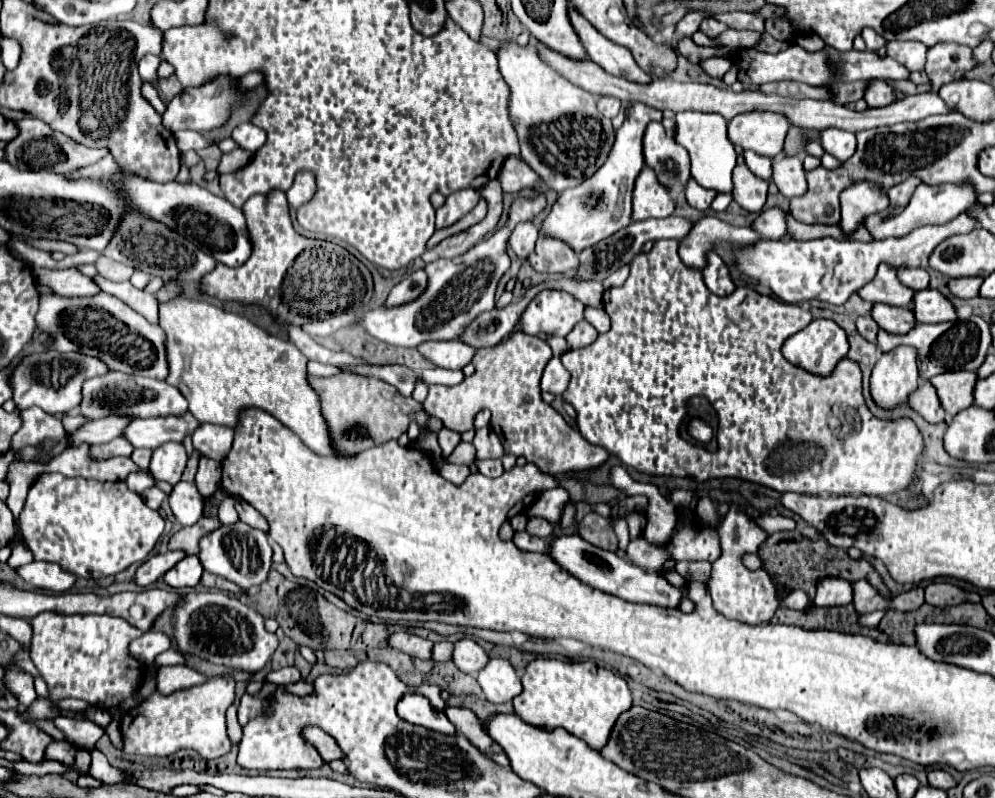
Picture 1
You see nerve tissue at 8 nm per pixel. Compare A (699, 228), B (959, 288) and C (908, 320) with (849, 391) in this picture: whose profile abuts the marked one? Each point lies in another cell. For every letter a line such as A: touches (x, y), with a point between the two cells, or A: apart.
A: touches (682, 260)
B: apart
C: apart

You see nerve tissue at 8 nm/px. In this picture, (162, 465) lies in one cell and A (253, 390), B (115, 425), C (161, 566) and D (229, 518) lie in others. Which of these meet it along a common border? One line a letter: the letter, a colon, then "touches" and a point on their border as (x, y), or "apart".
A: apart
B: apart
C: apart
D: apart

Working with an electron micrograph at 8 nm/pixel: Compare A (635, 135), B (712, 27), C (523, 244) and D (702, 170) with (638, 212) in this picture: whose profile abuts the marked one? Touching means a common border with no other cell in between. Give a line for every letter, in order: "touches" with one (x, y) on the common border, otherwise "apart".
A: touches (632, 192)
B: apart
C: apart
D: apart

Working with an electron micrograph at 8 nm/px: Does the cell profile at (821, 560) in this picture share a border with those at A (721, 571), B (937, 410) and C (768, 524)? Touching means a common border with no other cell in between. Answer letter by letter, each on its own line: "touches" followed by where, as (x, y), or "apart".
A: touches (770, 575)
B: apart
C: touches (781, 531)

